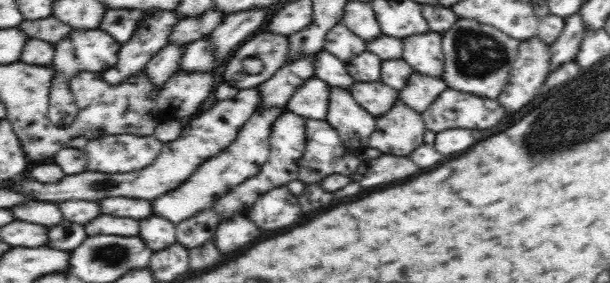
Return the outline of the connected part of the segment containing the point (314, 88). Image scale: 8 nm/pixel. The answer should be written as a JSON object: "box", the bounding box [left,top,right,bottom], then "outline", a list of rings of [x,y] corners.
{"box":[287,76,330,120],"outline":[[[316,76],[298,87],[287,103],[287,109],[306,119],[325,120],[329,111],[330,85]]]}

